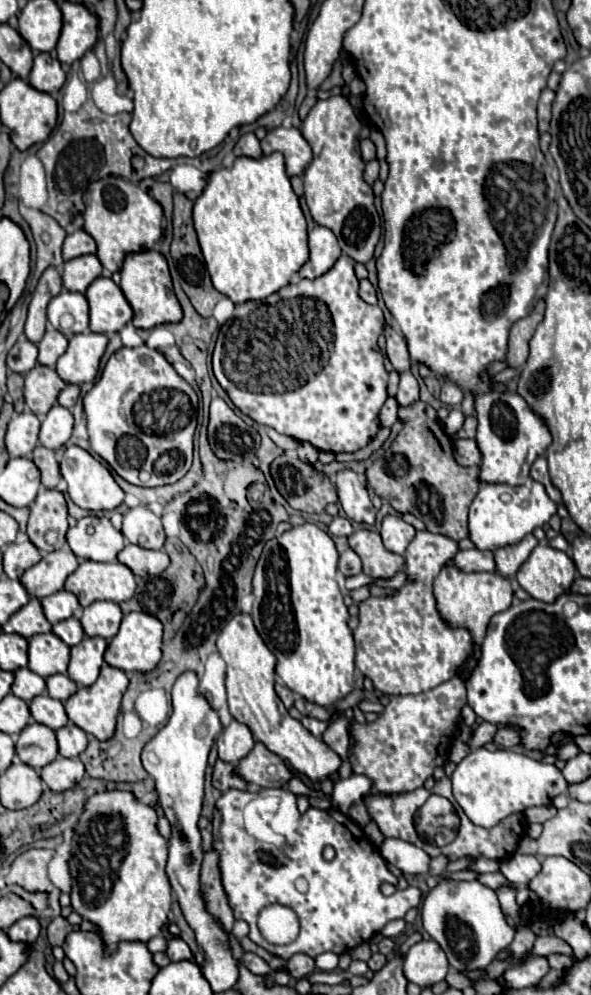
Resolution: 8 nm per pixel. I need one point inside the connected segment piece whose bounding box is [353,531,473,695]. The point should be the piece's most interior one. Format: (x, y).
(404, 646)

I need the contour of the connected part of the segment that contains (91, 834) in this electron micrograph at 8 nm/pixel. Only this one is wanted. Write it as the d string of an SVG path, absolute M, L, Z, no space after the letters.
M129 791L95 793L89 801L85 801L71 841L71 905L83 919L99 925L109 953L115 951L119 941L149 941L161 935L161 927L167 921L173 901L171 885L165 875L165 861L167 839L157 831L157 813L153 807L139 803Z

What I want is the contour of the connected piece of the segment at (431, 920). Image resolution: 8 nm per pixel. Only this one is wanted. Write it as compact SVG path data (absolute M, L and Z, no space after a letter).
M443 877L425 895L425 907L421 903L421 917L425 931L441 945L449 963L457 971L471 971L487 967L501 949L507 949L515 937L501 913L499 899L493 889L481 881L453 881Z

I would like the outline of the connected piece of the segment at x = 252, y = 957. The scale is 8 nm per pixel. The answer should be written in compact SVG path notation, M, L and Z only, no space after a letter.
M243 953L243 965L253 973L253 975L267 975L271 973L269 965L255 953Z

